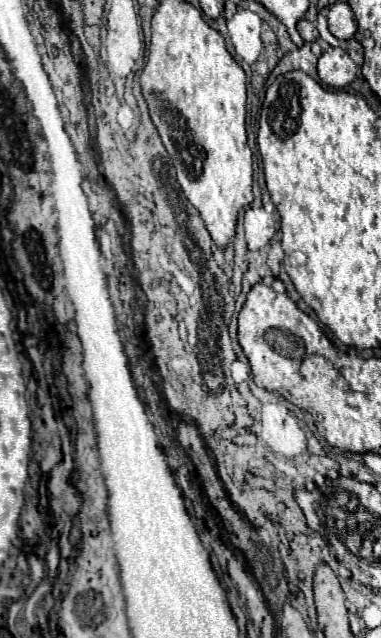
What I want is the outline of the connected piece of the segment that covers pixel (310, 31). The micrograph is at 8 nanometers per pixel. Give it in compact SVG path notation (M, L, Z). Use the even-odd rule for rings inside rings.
M300 19L296 27L298 27L298 33L302 35L302 39L304 39L304 41L308 41L308 43L310 43L310 41L314 41L314 39L318 37L316 23L310 23L308 19Z

